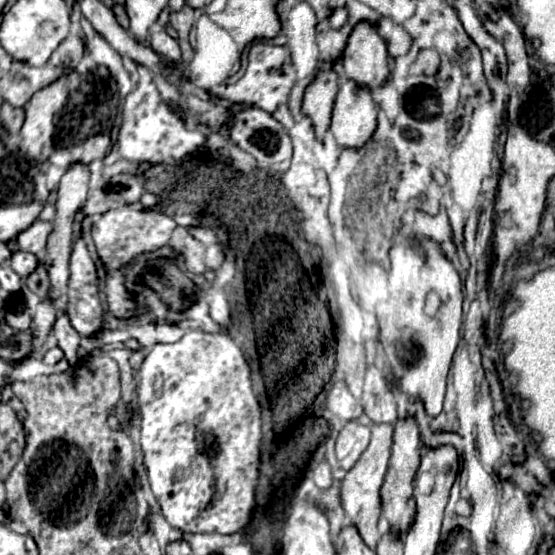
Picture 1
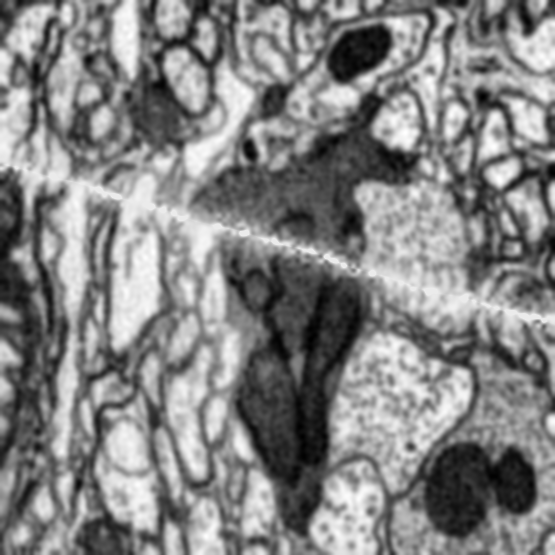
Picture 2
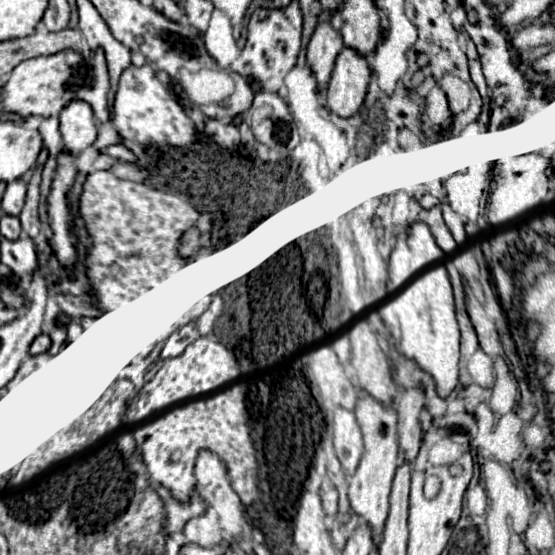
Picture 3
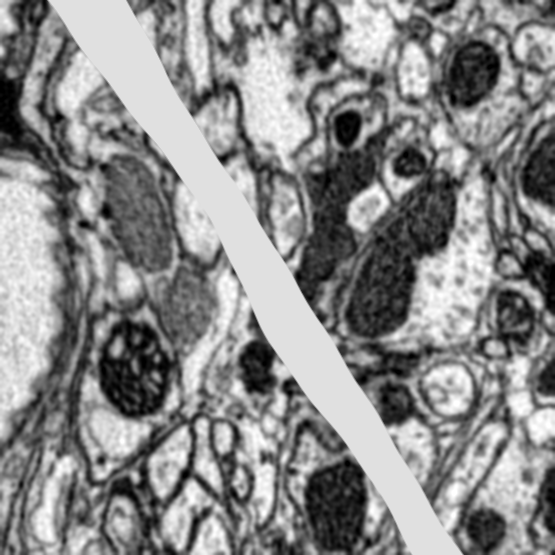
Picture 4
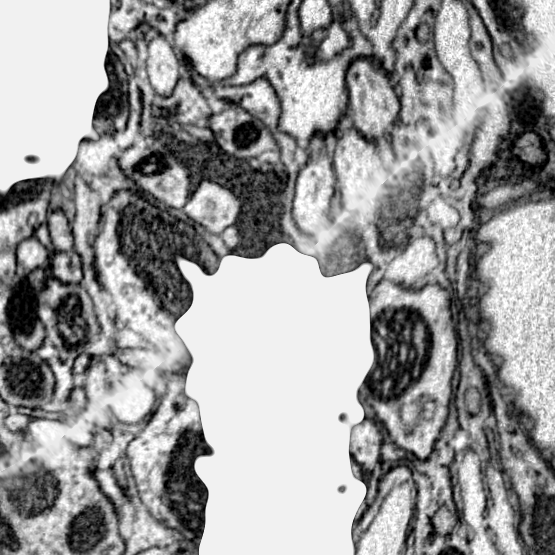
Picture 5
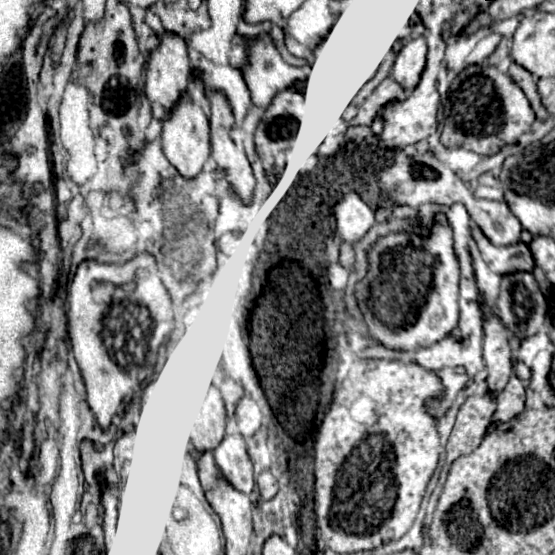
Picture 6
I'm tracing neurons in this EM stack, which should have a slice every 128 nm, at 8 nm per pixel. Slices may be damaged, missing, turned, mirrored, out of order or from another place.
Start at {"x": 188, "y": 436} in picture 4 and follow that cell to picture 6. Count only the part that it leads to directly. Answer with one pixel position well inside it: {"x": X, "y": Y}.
{"x": 207, "y": 422}

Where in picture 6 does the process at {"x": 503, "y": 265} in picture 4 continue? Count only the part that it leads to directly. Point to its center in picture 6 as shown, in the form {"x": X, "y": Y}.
{"x": 501, "y": 261}

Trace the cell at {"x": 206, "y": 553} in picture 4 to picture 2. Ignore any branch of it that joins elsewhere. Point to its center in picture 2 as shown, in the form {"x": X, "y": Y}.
{"x": 185, "y": 391}

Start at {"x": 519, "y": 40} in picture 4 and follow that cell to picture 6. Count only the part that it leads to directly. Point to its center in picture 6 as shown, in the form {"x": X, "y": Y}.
{"x": 544, "y": 44}

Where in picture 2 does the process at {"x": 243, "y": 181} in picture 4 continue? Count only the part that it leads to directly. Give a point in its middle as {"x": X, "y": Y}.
{"x": 189, "y": 79}

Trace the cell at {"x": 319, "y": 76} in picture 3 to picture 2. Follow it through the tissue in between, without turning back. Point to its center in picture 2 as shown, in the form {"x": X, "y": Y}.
{"x": 205, "y": 40}

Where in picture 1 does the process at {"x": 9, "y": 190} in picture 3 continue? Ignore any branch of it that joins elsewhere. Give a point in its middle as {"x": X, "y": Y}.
{"x": 31, "y": 242}

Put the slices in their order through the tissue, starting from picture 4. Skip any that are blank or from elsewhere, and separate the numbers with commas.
4, 5, 6, 1, 3, 2

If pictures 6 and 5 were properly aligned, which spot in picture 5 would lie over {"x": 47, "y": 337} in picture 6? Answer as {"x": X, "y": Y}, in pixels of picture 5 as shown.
{"x": 477, "y": 346}

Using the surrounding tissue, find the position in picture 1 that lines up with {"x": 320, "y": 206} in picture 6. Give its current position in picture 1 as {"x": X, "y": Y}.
{"x": 238, "y": 204}

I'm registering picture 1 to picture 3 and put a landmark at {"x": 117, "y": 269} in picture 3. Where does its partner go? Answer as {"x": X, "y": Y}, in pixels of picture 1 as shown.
{"x": 121, "y": 286}

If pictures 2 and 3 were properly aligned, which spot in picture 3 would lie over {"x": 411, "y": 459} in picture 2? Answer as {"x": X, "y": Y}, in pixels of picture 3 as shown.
{"x": 156, "y": 441}

